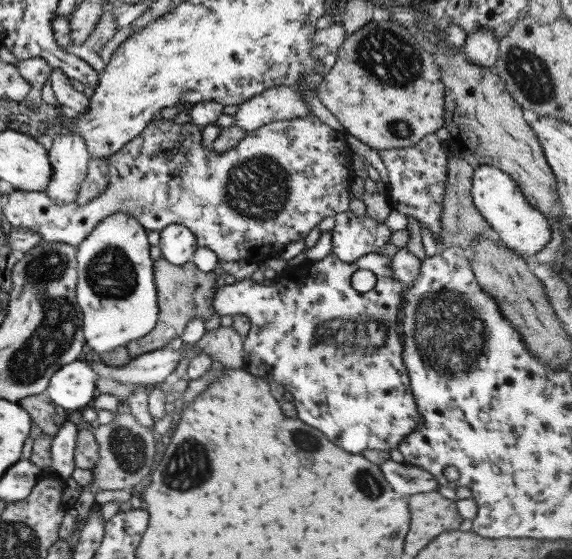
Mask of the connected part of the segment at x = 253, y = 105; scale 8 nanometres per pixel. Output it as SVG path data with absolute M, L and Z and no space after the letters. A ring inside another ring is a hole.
M279 85L243 102L235 113L235 123L233 125L244 128L248 133L272 121L304 117L312 112L310 105L306 105L304 102L306 102L306 99L300 95L298 88Z

